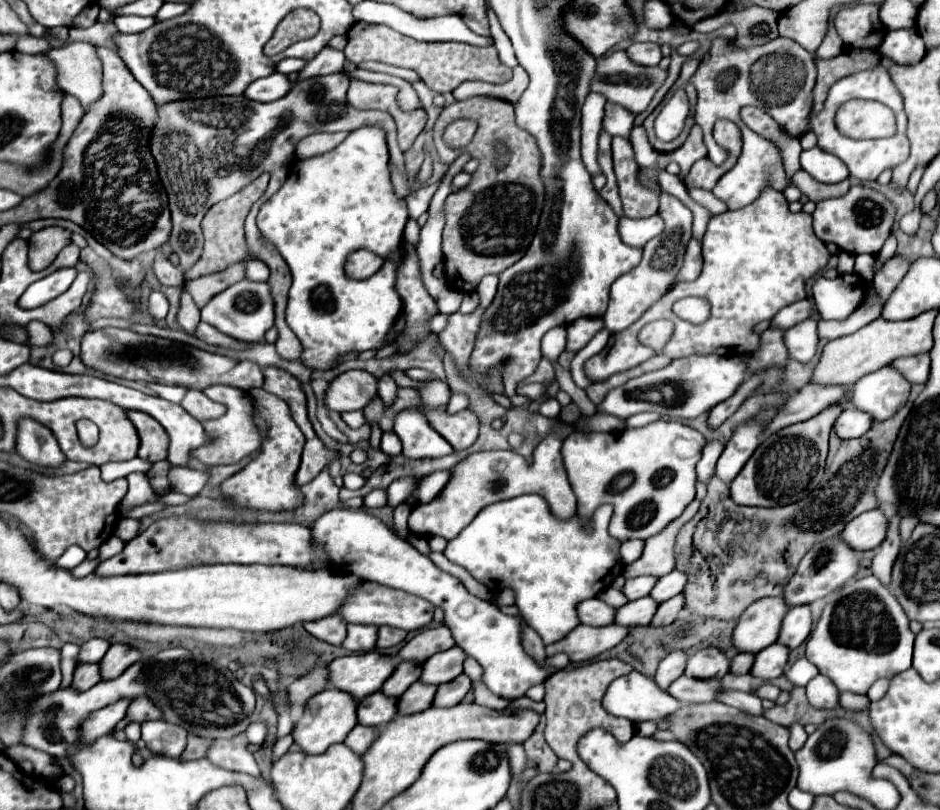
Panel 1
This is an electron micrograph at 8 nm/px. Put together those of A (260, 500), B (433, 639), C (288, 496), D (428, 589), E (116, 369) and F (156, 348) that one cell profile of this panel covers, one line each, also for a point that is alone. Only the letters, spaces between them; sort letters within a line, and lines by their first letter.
A C
B
D
E F

